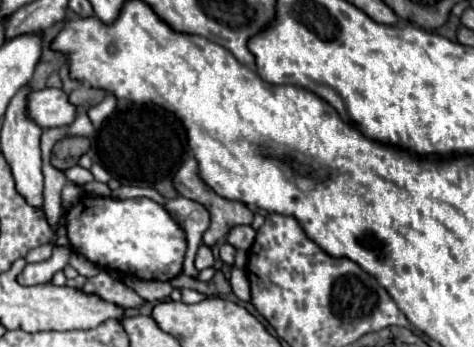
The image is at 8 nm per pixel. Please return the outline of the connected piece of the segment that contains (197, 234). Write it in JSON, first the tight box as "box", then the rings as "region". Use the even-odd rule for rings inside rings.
{"box":[165,197,209,279],"region":[[[175,197],[167,201],[165,209],[171,213],[171,217],[177,221],[177,225],[185,231],[187,237],[187,253],[185,253],[182,272],[197,279],[199,271],[194,266],[195,253],[201,245],[201,237],[205,229],[209,227],[209,213],[203,205],[185,197]]]}

